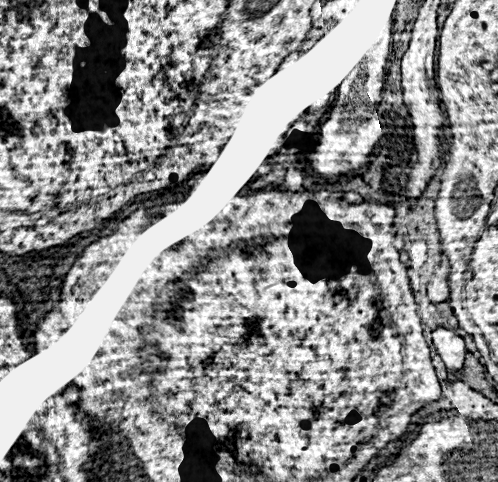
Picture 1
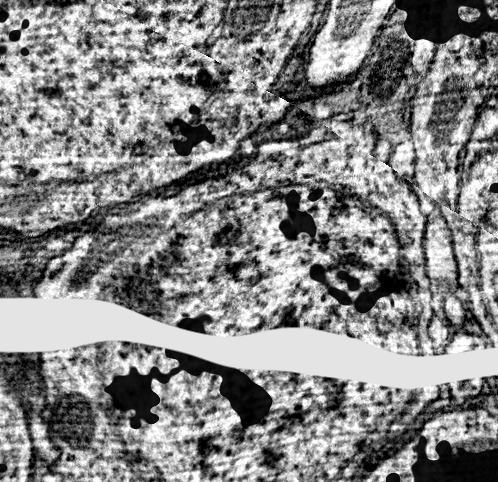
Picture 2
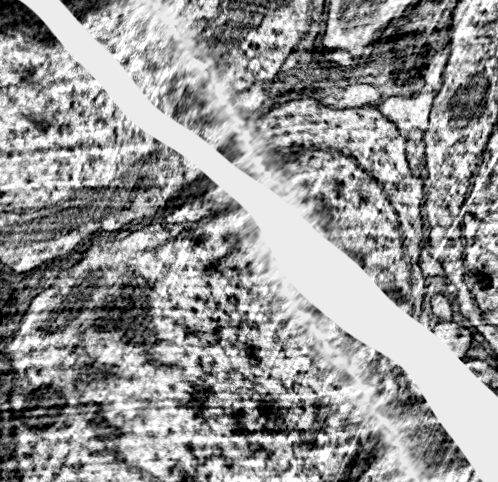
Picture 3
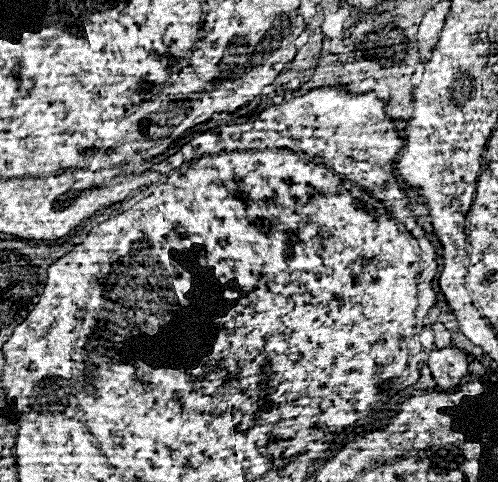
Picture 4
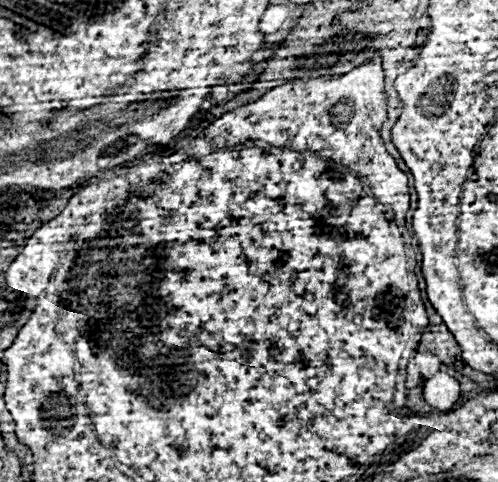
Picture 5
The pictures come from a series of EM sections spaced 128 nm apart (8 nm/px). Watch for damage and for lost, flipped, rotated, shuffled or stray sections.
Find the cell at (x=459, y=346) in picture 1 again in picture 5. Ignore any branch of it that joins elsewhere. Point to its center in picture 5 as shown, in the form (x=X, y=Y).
(x=442, y=392)

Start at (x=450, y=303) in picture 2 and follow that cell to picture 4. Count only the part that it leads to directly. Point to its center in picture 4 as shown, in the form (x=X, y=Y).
(x=443, y=338)

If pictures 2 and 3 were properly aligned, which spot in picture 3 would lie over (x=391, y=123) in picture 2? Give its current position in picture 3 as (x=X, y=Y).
(x=407, y=129)

